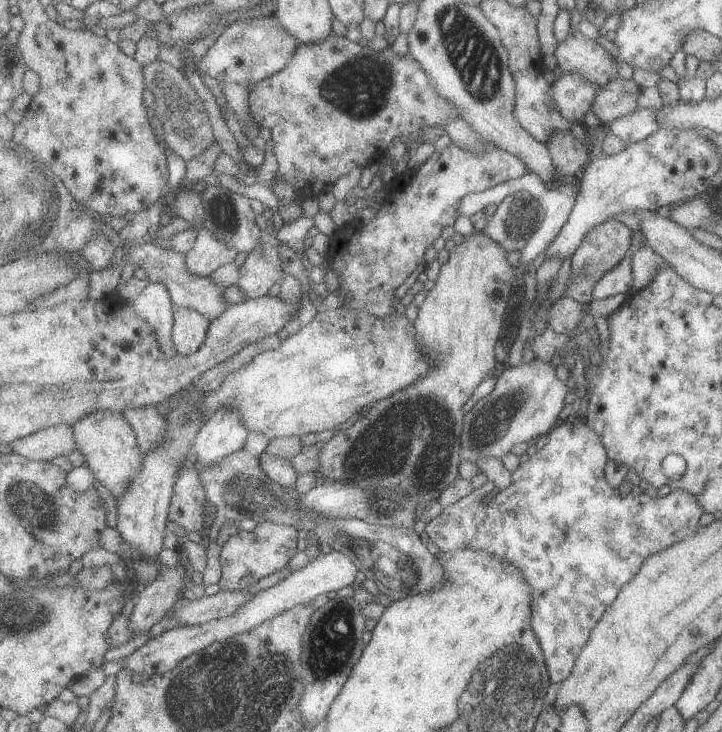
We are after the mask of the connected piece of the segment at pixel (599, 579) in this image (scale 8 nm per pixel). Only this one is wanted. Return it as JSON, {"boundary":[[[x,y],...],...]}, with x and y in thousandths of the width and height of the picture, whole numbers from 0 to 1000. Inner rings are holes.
{"boundary":[[[795,568],[774,577],[758,593],[758,604],[749,615],[744,615],[724,634],[708,648],[709,658],[702,667],[690,669],[684,660],[673,657],[666,667],[657,668],[645,680],[636,687],[614,694],[611,702],[589,719],[589,727],[594,738],[609,751],[609,755],[630,755],[636,751],[651,750],[655,753],[673,753],[694,766],[704,769],[717,780],[719,786],[733,796],[734,801],[734,861],[738,863],[745,883],[748,884],[753,907],[763,933],[777,933],[791,919],[796,899],[802,888],[813,878],[820,857],[835,840],[835,836],[845,828],[855,816],[863,798],[867,798],[885,780],[889,769],[913,751],[924,750],[927,746],[953,735],[968,720],[967,710],[972,704],[971,691],[965,687],[964,678],[953,675],[946,669],[929,671],[918,680],[900,680],[892,675],[857,678],[856,672],[841,661],[835,642],[841,631],[839,619],[824,594],[824,590],[814,585],[810,577]],[[677,678],[677,686],[669,689],[669,680]]]}

